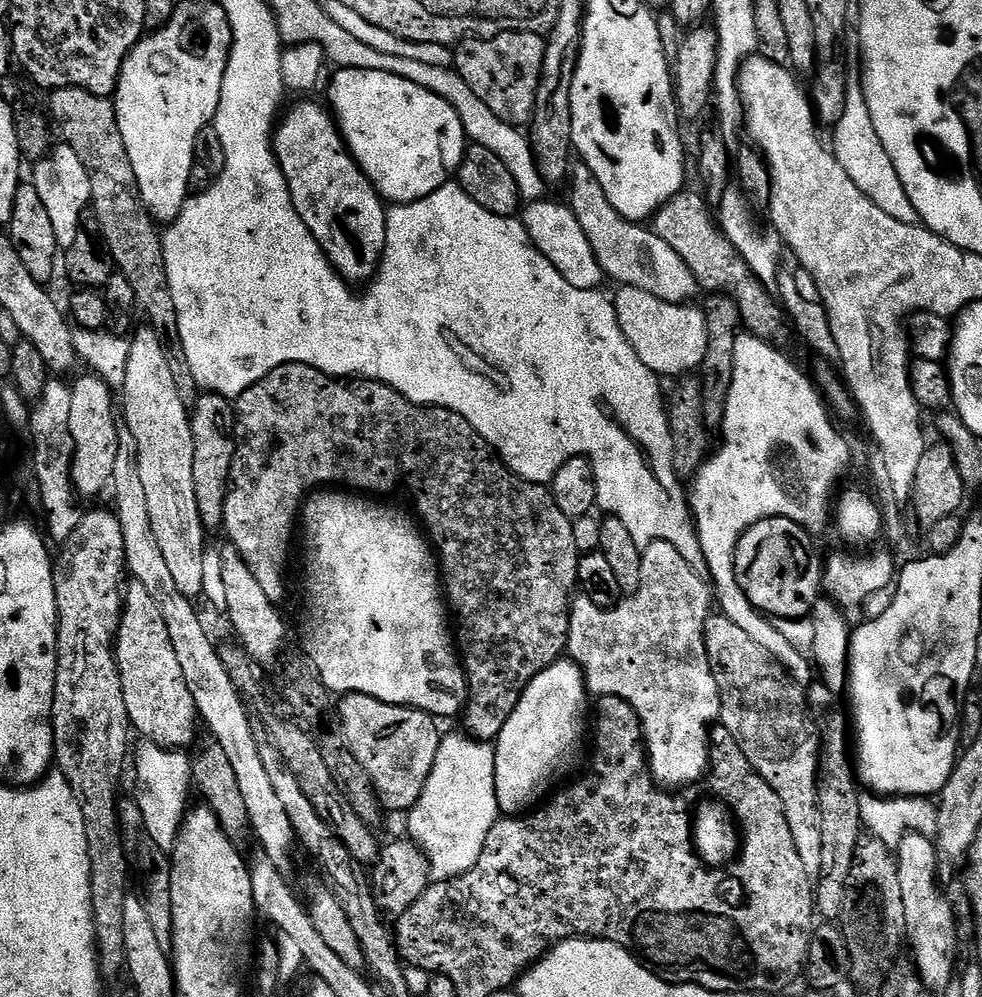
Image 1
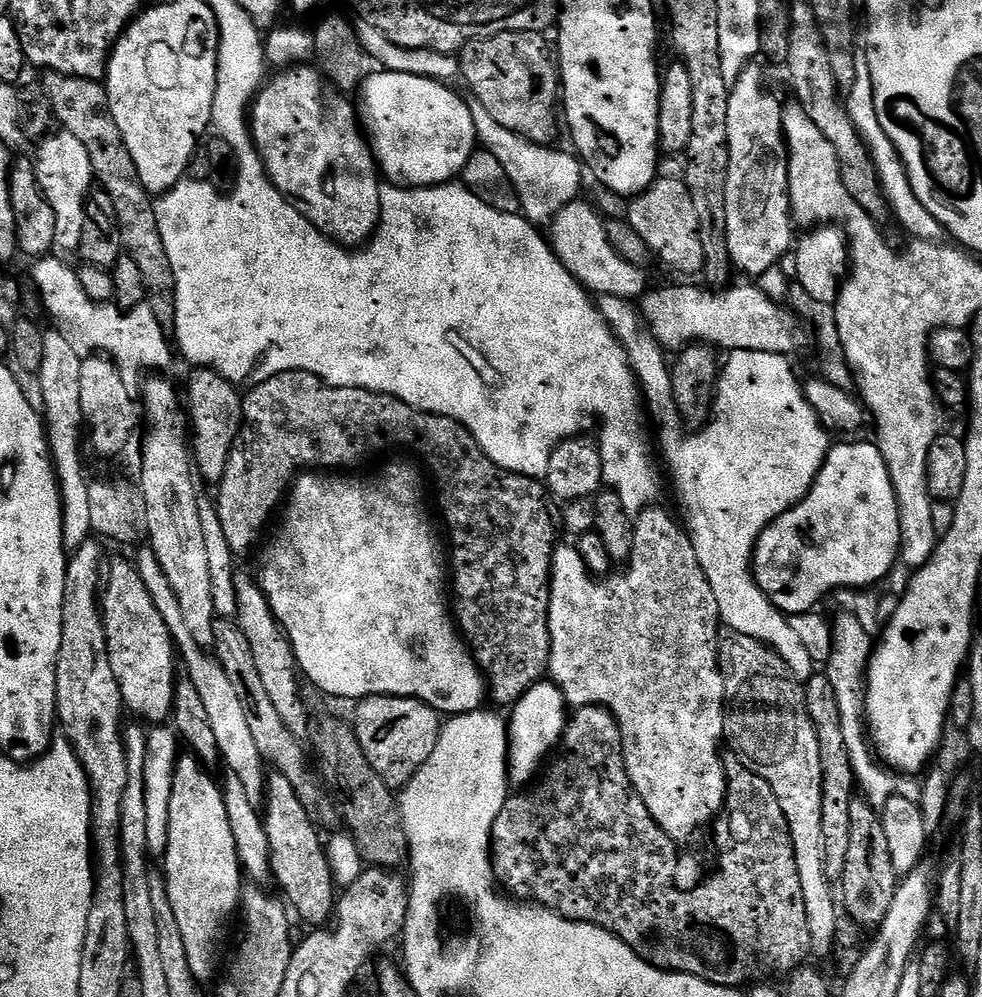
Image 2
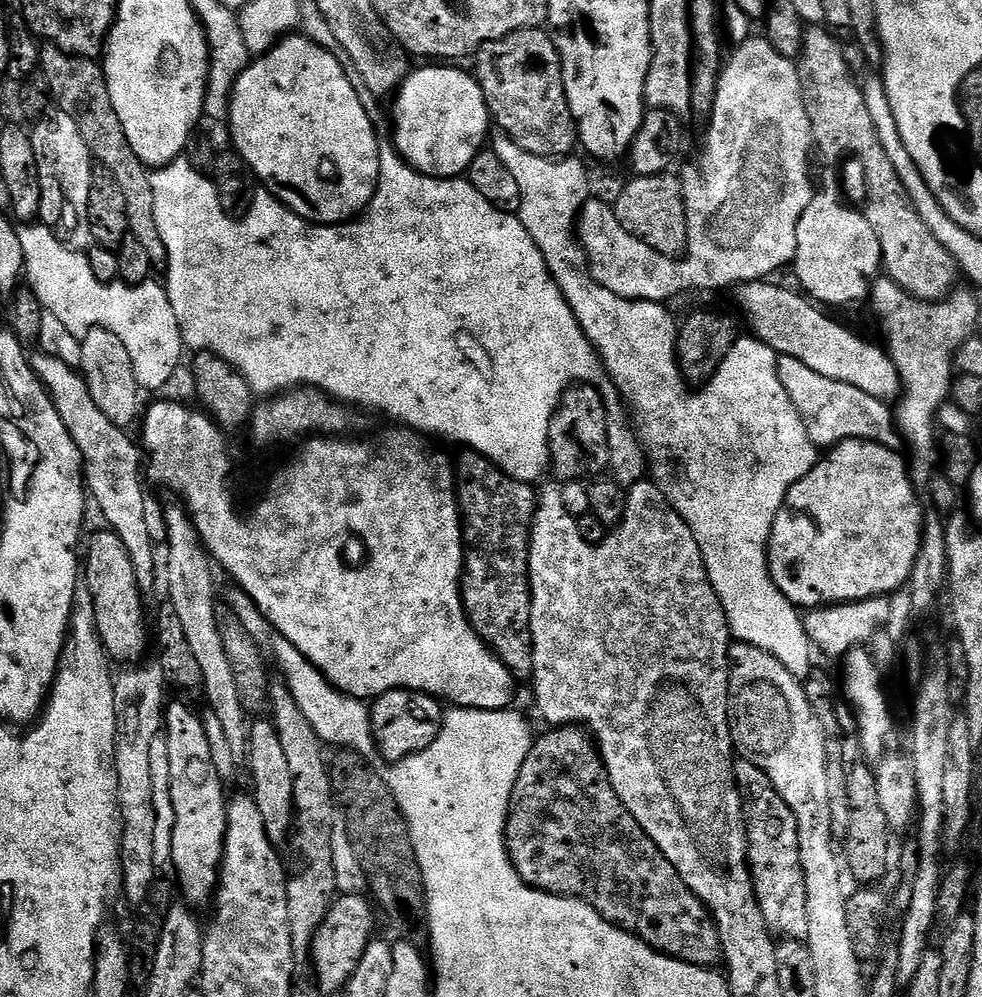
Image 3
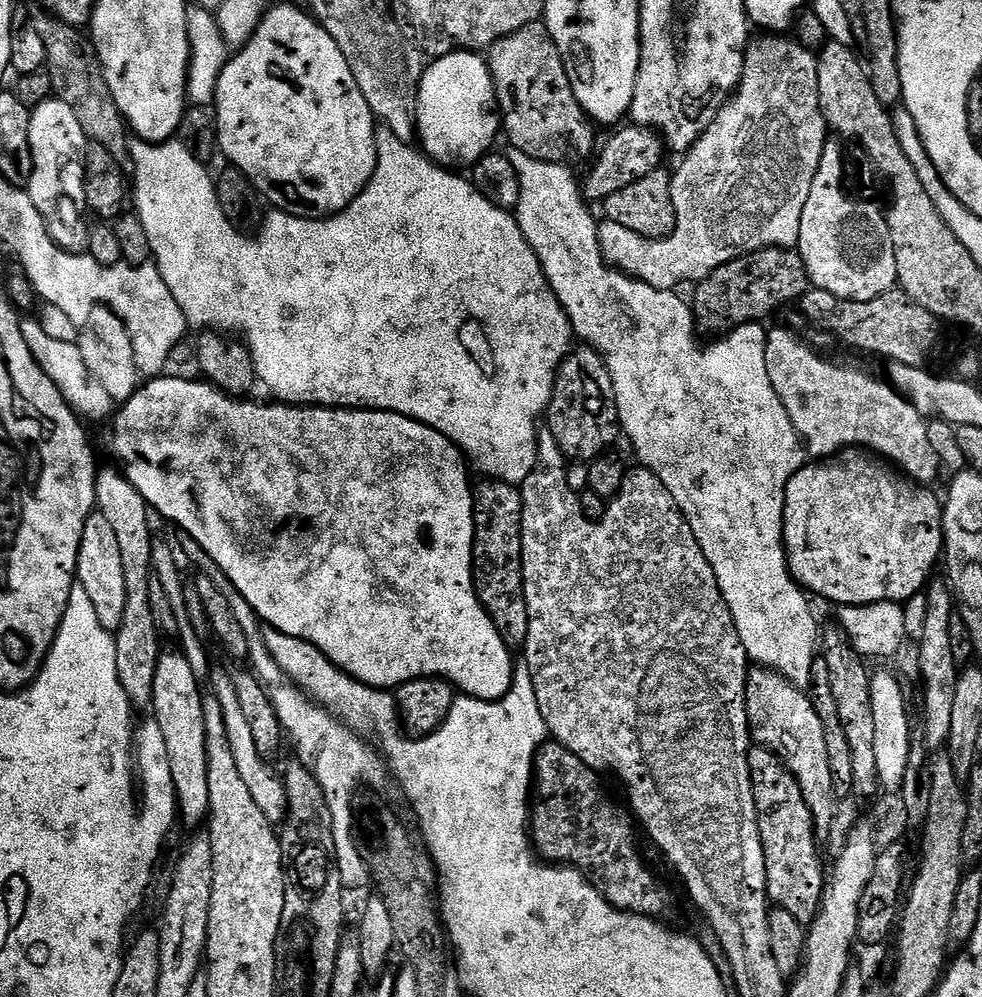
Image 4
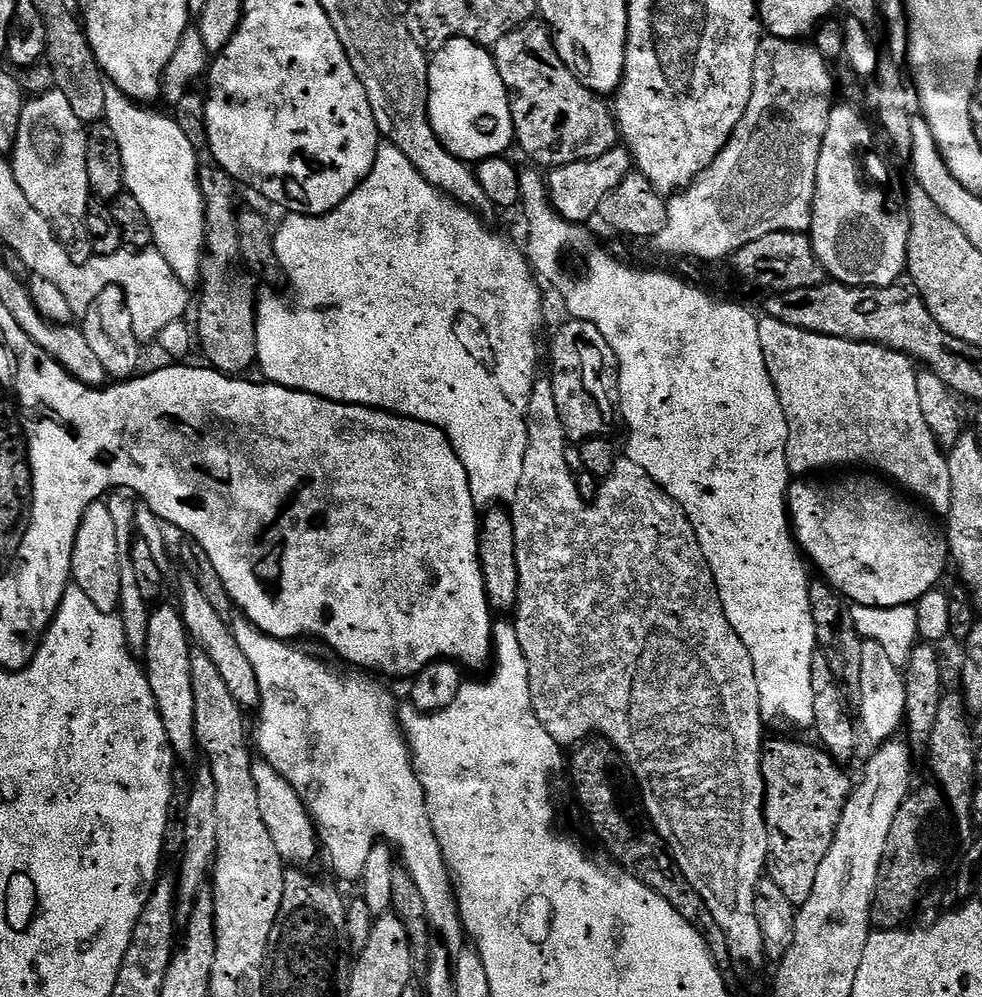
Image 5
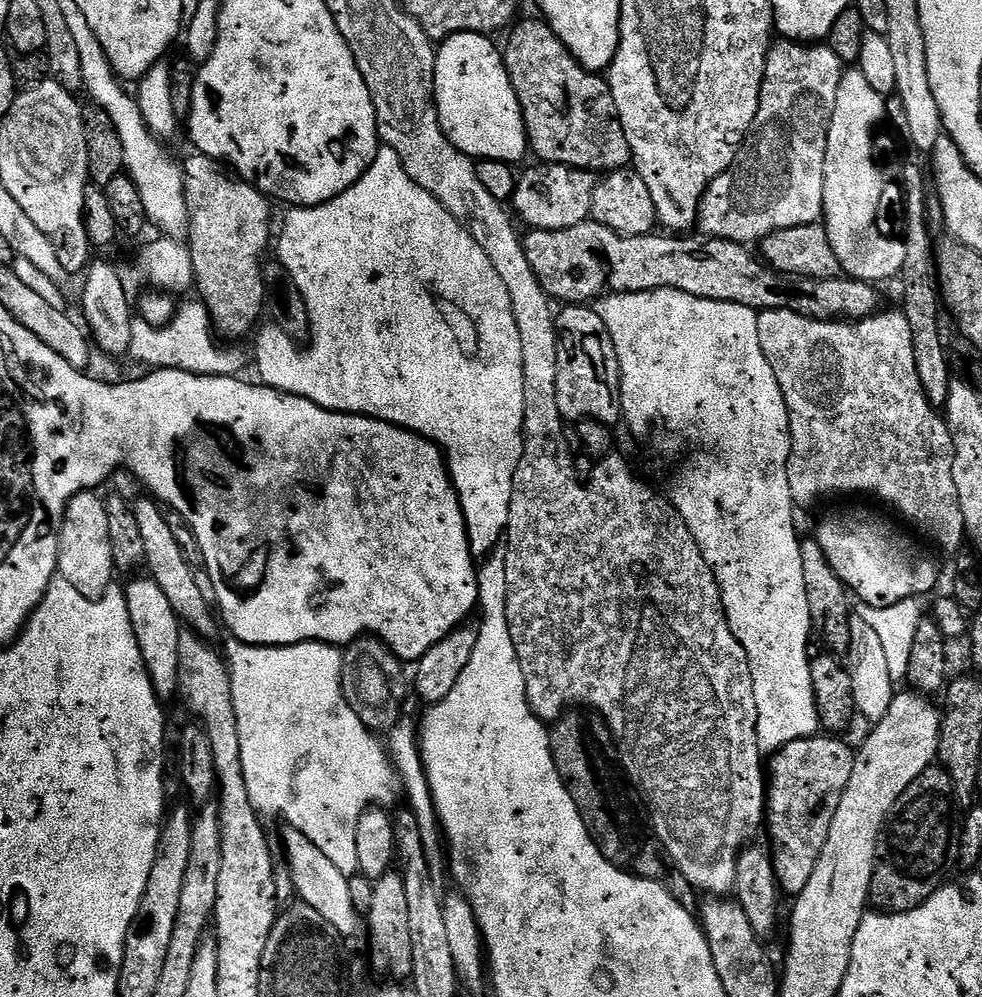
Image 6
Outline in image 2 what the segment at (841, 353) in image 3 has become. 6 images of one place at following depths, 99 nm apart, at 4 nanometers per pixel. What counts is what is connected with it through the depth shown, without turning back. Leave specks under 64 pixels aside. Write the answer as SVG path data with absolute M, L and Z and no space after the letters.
M692 282L680 283L684 284L676 284L673 288L653 287L645 291L638 304L647 331L664 350L679 350L699 342L728 352L758 350L791 357L800 352L799 348L810 344L809 329L792 308L771 300L751 283L737 283L723 290L709 290L704 286L695 288Z

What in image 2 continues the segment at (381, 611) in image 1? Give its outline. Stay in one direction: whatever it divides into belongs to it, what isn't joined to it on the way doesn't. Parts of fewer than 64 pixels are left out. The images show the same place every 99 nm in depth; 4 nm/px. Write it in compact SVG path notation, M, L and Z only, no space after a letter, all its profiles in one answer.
M392 464L384 472L384 480L355 480L352 474L321 474L319 471L312 470L307 474L297 475L291 489L290 499L287 501L286 507L283 509L284 521L280 524L280 529L276 532L276 537L268 544L268 549L264 552L264 569L258 575L258 583L260 589L266 594L266 598L272 607L272 613L276 615L276 620L283 628L288 636L288 641L292 643L292 649L296 655L297 669L306 677L316 688L321 688L328 696L345 696L351 702L359 701L365 696L413 696L415 700L421 700L429 704L431 708L435 708L441 714L447 714L449 717L462 716L465 712L481 711L483 700L486 700L486 680L482 675L476 660L472 657L472 653L468 651L468 646L464 642L464 637L458 631L458 625L455 619L450 618L450 600L444 597L444 588L446 592L446 552L440 549L440 540L436 537L436 528L430 521L424 520L424 512L420 509L420 495L424 492L424 484L420 481L421 469L415 468L412 464Z

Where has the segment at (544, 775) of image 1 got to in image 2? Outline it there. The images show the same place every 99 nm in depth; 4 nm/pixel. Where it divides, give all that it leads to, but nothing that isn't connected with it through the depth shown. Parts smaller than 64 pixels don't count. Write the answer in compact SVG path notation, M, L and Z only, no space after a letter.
M551 682L535 684L511 709L512 720L508 724L508 779L513 785L530 783L535 778L536 771L538 776L545 763L544 755L556 743L561 743L560 735L568 720L567 711L569 709L565 705L563 694Z

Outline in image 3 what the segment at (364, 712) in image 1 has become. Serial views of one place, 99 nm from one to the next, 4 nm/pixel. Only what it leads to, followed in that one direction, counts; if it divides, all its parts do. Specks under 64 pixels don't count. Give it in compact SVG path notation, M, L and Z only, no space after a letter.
M395 688L393 692L383 692L382 695L375 697L371 701L370 711L372 713L372 733L376 737L376 747L379 755L385 756L385 761L395 762L405 760L408 756L418 754L426 750L438 738L440 728L444 724L446 715L441 701L434 696L427 696L424 692L409 692L407 688Z

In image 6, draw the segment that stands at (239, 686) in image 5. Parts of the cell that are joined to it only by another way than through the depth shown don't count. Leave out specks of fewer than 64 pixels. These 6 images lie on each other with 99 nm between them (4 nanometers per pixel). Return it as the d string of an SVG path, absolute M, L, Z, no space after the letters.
M140 498L131 505L133 513L137 516L139 533L142 534L143 549L145 550L143 567L146 569L147 575L156 580L158 586L162 586L162 594L166 594L170 606L174 606L174 614L178 614L180 621L197 636L212 642L216 636L217 613L210 601L202 598L202 590L194 578L194 570L190 570L190 562L186 558L186 554L182 550L182 546L178 546L178 542L174 538L174 530L170 530L170 522L165 509L155 499L147 499Z

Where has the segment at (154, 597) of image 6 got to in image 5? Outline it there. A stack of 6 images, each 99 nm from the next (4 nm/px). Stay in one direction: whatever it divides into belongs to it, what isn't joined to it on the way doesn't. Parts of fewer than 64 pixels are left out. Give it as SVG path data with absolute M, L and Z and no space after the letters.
M158 607L151 609L148 618L142 667L150 682L150 694L154 694L156 699L161 729L168 736L168 748L180 756L188 756L197 751L194 734L194 686L190 686L190 658L194 648L179 611L175 607Z

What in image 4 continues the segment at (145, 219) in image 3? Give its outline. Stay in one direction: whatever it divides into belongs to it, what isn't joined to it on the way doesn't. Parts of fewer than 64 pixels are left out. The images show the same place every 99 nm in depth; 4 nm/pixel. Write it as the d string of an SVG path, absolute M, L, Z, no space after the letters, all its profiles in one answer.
M33 11L31 17L34 30L42 34L42 42L46 46L46 74L52 79L55 99L66 102L66 106L74 110L74 118L78 118L78 126L82 126L89 141L104 146L117 162L127 161L130 132L110 94L110 86L106 86L104 71L91 39L81 29L62 22L59 15Z

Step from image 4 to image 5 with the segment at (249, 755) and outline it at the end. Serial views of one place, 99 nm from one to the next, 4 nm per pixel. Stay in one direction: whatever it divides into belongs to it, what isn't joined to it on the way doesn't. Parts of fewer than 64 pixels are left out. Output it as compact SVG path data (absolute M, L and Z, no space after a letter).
M253 763L254 790L258 796L258 810L262 814L262 822L266 822L266 830L270 830L270 839L274 842L274 850L288 866L308 866L318 852L316 826L308 808L296 795L296 791L282 779L268 764Z

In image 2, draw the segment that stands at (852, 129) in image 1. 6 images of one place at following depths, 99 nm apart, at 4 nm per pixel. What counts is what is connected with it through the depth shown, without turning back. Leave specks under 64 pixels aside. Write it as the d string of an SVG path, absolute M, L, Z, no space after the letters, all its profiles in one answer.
M857 67L854 82L847 85L846 107L848 116L854 122L862 142L868 147L868 153L880 179L880 190L888 200L894 220L897 220L909 232L909 237L918 240L943 241L946 233L942 222L938 222L938 218L934 218L934 214L930 214L930 210L926 210L926 206L922 206L922 202L918 202L918 194L914 194L914 190L910 186L906 166L902 162L894 142L890 142L889 136L886 135L882 121L878 119L878 109L874 107L874 82L870 78L867 67Z

